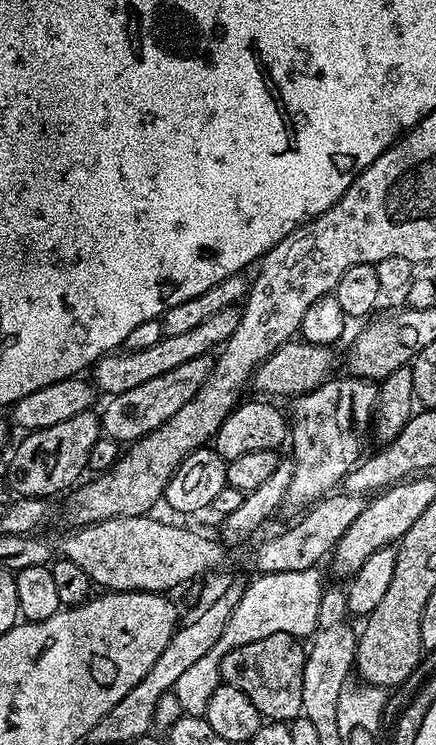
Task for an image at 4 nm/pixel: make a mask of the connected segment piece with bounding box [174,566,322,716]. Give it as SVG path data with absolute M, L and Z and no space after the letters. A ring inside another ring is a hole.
M319 567L306 570L290 570L289 573L266 573L257 575L257 580L245 587L238 606L230 614L226 622L226 630L222 630L222 638L214 642L214 646L203 658L198 658L194 666L189 666L178 677L174 693L179 706L186 716L204 716L208 710L210 694L222 683L220 679L220 663L225 654L238 646L246 646L246 642L258 642L258 638L266 638L270 634L288 632L297 638L311 637L316 631L316 619L320 609Z

